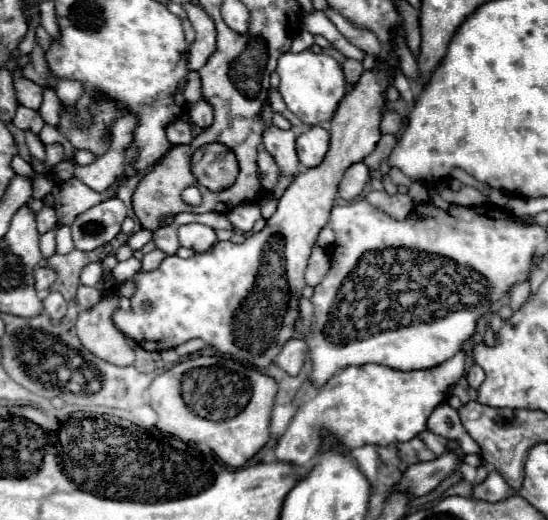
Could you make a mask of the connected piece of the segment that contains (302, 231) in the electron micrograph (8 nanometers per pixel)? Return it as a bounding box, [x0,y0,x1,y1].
[111,56,397,368]

